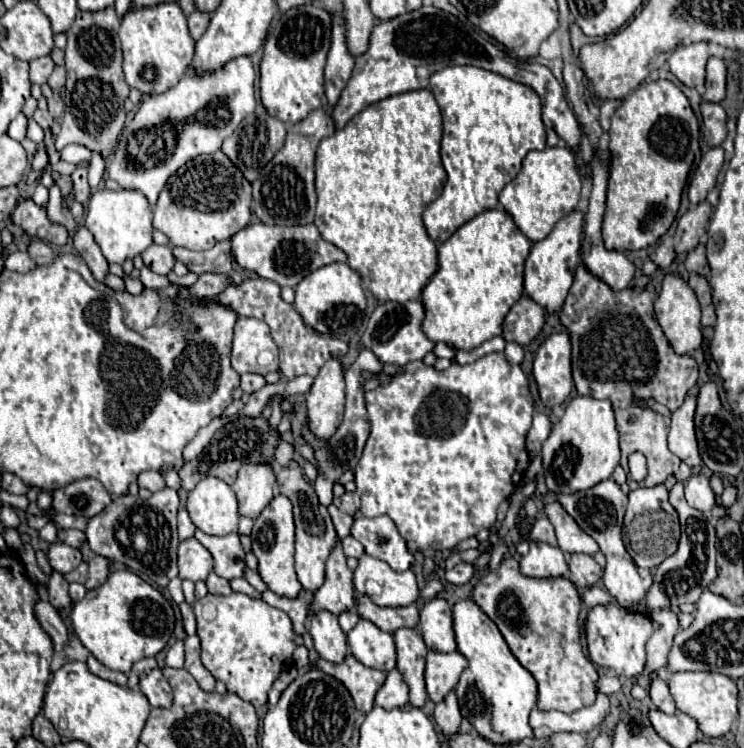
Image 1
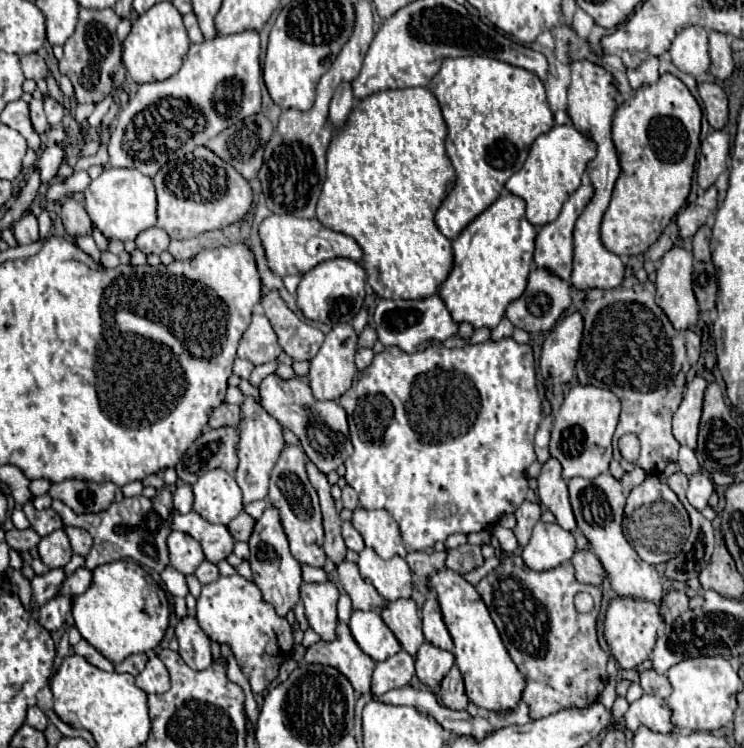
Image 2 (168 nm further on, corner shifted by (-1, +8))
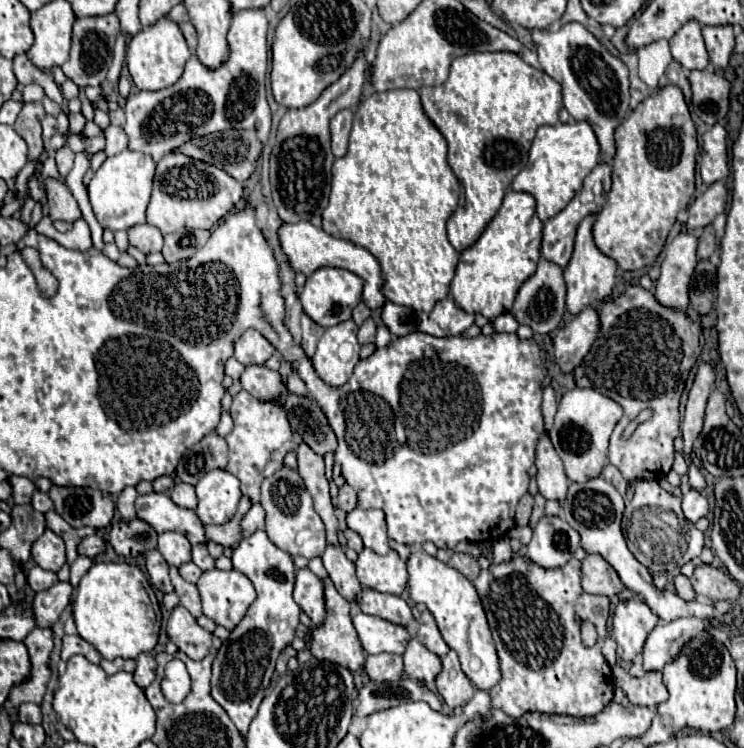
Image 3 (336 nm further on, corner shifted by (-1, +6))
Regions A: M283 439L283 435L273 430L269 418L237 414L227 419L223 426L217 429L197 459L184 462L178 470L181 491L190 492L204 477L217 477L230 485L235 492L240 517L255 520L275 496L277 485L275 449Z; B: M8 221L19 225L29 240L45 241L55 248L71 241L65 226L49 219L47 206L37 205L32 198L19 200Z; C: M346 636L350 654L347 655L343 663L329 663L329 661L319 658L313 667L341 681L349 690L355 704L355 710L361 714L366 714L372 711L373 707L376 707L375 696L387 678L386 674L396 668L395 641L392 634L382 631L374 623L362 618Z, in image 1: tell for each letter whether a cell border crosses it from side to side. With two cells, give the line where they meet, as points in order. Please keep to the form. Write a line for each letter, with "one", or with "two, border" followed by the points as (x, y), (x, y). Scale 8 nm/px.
A: two, border (274, 466), (267, 462), (258, 465), (245, 464), (237, 472), (231, 485)
B: one
C: two, border (350, 654), (366, 666), (381, 670), (385, 674)

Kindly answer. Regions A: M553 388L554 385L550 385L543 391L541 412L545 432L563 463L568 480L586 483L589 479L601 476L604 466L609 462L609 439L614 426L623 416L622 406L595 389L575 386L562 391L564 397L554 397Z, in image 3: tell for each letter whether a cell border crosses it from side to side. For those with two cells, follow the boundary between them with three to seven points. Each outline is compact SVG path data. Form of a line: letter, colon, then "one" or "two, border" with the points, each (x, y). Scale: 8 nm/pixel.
A: two, border (559, 397), (557, 399), (557, 410), (548, 432)

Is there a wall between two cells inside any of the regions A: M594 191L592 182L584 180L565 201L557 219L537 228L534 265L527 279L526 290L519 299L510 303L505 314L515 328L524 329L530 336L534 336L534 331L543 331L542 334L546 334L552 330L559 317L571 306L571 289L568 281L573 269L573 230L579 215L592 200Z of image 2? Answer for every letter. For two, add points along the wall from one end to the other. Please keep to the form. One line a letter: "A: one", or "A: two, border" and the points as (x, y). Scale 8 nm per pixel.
A: two, border (534, 265), (547, 268), (567, 281)

